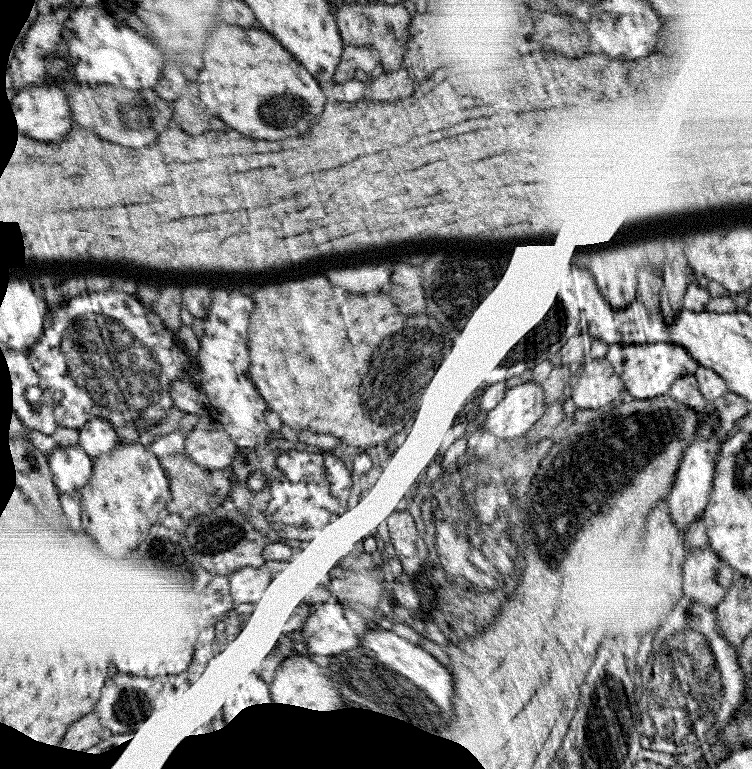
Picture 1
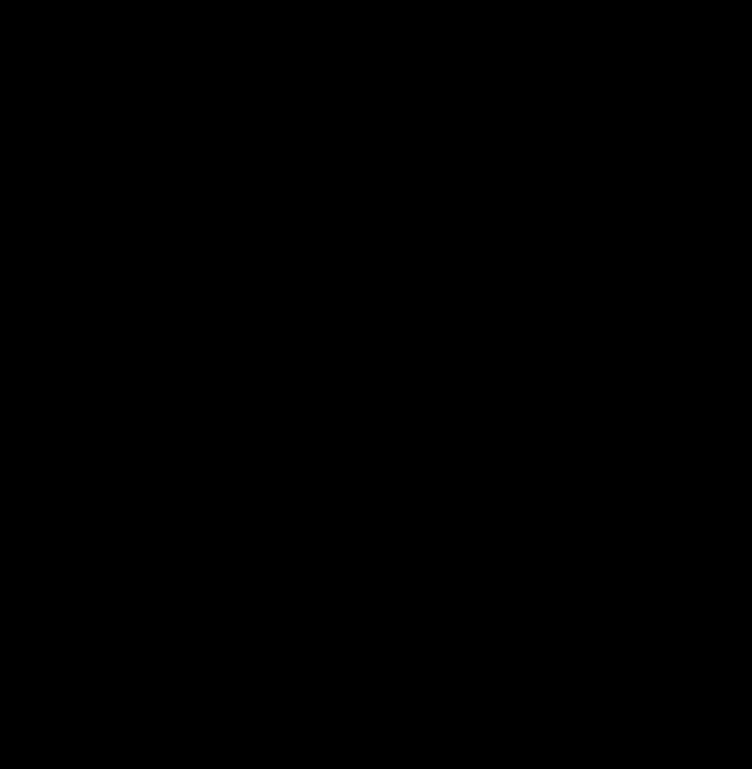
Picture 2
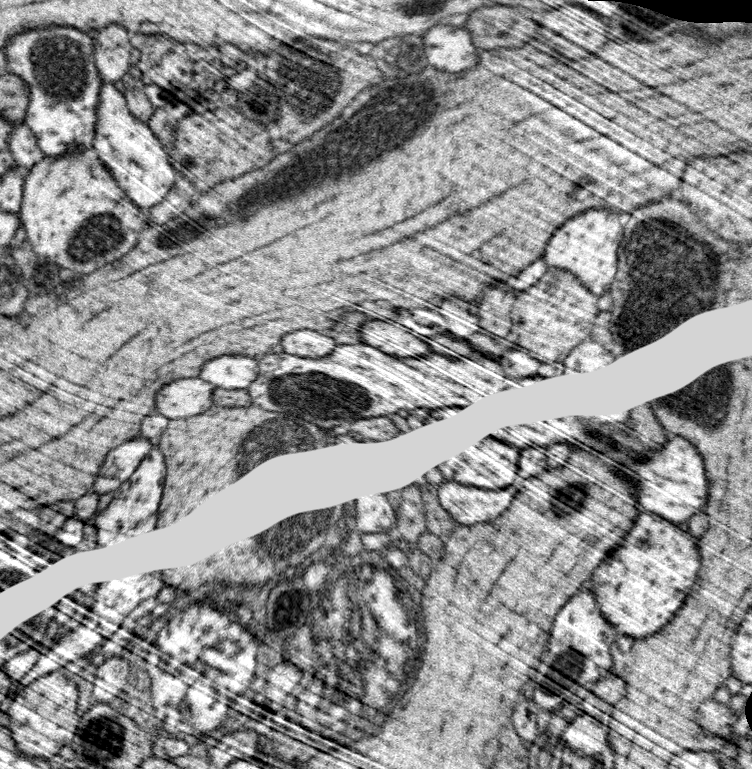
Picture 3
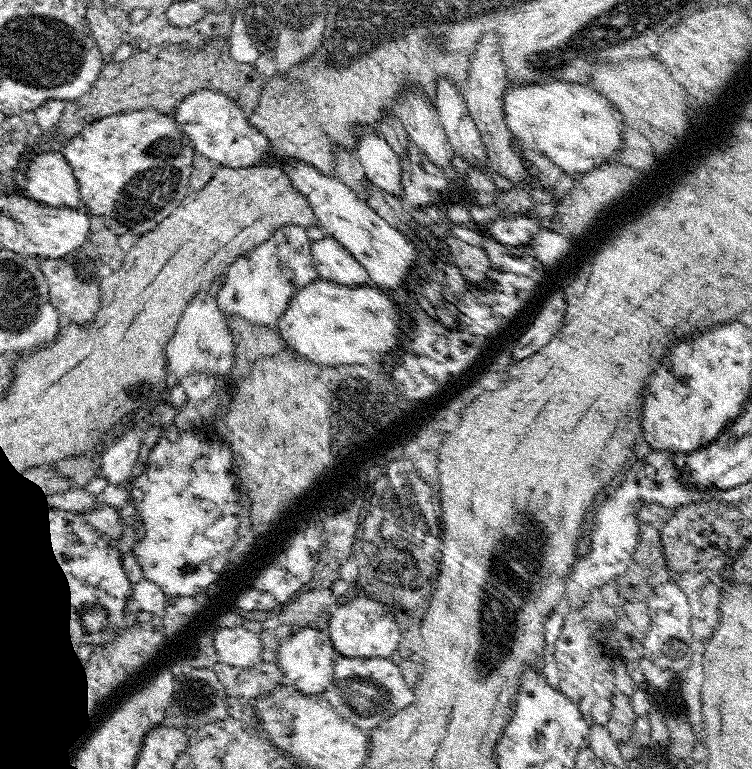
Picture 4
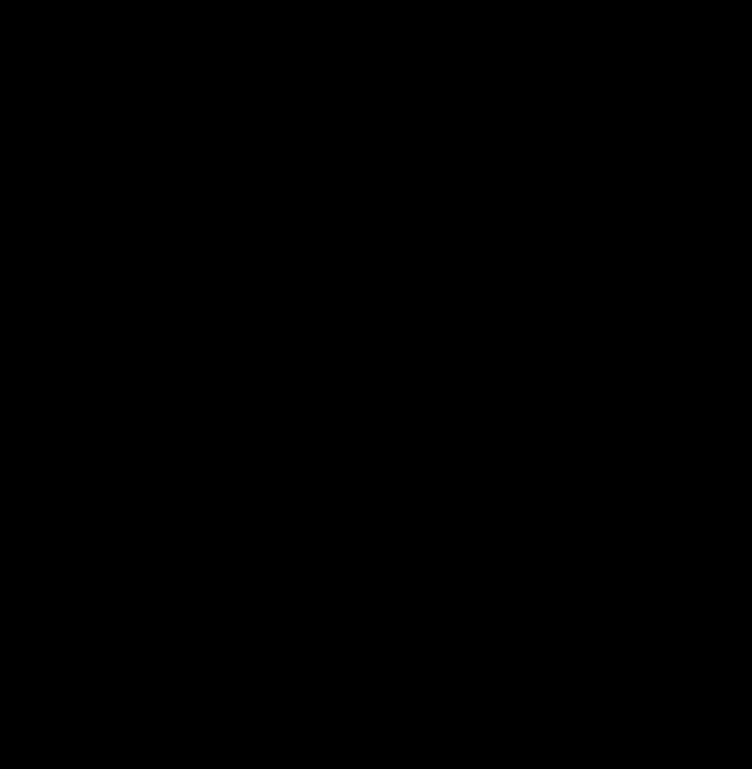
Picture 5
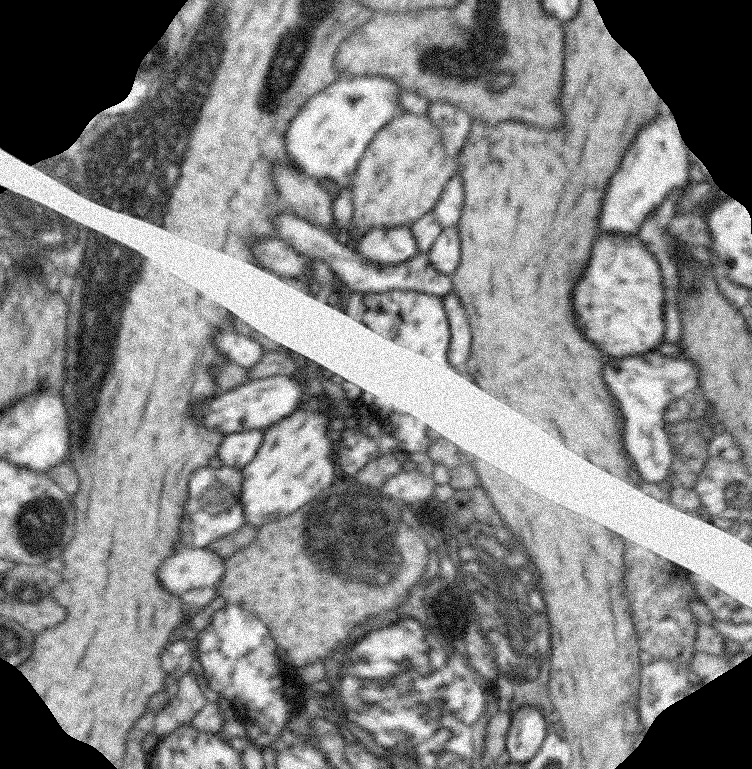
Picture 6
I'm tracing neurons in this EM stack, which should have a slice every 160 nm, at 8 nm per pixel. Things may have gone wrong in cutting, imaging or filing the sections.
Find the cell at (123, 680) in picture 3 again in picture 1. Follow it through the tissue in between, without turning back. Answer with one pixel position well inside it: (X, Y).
(212, 448)

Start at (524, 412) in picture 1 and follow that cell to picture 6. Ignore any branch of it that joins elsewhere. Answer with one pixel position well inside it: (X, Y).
(410, 485)

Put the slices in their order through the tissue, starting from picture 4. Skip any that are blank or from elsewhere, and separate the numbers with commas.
4, 6, 3, 1

